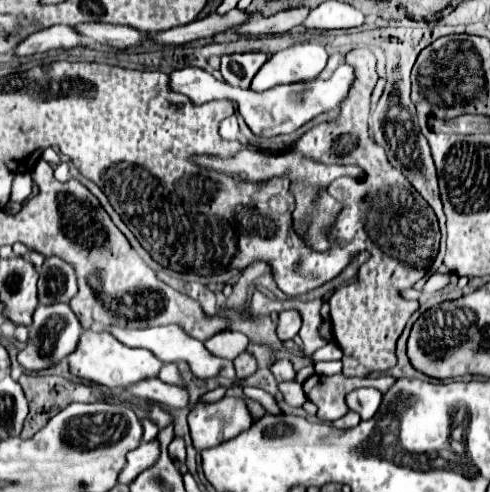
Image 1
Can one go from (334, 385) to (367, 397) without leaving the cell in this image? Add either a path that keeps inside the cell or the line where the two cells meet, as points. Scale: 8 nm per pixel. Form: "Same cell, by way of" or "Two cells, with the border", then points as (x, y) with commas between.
Two cells, with the border (351, 411), (346, 402), (350, 392), (358, 388), (372, 387), (379, 390), (383, 395)

